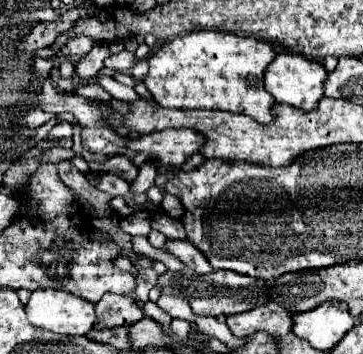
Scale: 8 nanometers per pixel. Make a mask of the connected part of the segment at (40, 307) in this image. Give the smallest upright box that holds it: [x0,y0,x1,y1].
[26,288,96,336]

